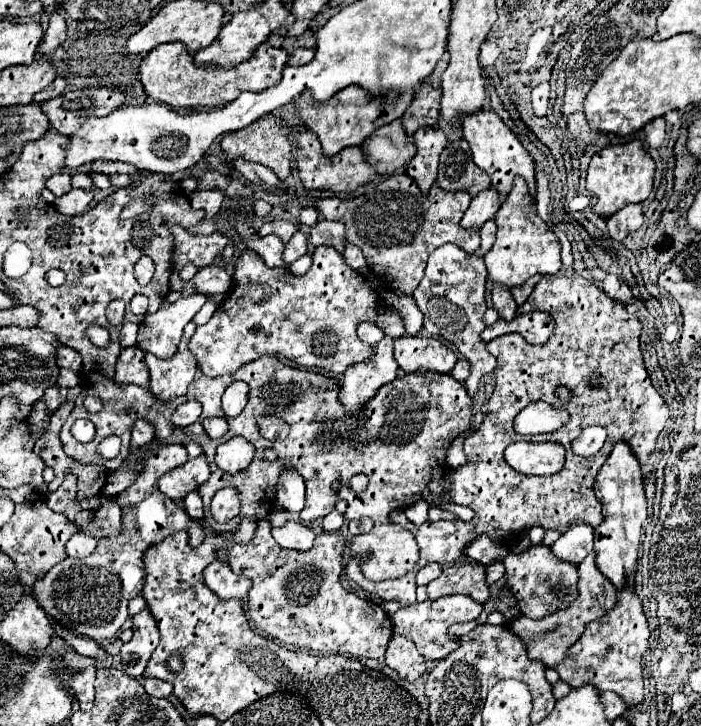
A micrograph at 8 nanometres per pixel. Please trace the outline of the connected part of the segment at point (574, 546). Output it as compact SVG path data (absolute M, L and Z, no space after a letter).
M572 524L554 544L552 552L558 560L580 564L594 546L594 530L588 524Z

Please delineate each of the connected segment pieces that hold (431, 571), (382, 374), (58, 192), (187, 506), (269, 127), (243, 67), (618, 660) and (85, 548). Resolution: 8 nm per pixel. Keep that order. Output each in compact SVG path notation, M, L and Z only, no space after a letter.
M426 564L424 568L418 570L418 574L416 574L416 582L426 586L426 584L430 584L434 578L438 578L440 572L442 572L442 566L440 566L440 564Z
M384 334L384 338L372 346L374 354L370 358L346 368L338 398L348 412L360 412L364 402L368 402L368 398L372 398L380 386L392 382L398 376L392 344L392 336Z
M60 172L60 174L54 174L48 182L46 182L46 188L54 194L54 196L64 196L72 190L72 184L70 184L70 174L68 172Z
M198 492L186 494L186 496L182 498L182 508L188 512L188 516L190 516L192 520L200 520L200 518L202 518L202 512L204 512L200 494L198 494Z
M266 114L262 118L258 118L256 122L252 122L250 126L224 134L220 148L224 150L226 162L229 166L237 158L246 158L248 162L258 162L264 164L268 168L272 168L276 172L276 176L280 180L288 178L290 174L290 162L292 162L292 144L290 144L290 126L276 114Z
M180 42L156 46L140 64L140 80L150 98L160 100L168 106L182 108L206 108L206 106L226 106L232 98L238 98L242 92L260 92L280 82L282 70L288 62L288 52L284 48L274 48L260 44L252 58L242 62L236 68L200 68L194 64L194 58L184 50Z
M626 586L618 592L618 604L606 618L590 622L580 636L580 640L568 650L568 658L556 668L560 680L570 684L572 688L592 684L596 690L610 690L618 694L630 708L644 700L644 684L642 684L642 654L648 648L648 622L642 612L640 598L636 596L632 586Z
M76 532L68 542L66 542L66 554L70 558L86 558L88 554L92 554L92 550L96 548L96 538L86 536L82 532Z

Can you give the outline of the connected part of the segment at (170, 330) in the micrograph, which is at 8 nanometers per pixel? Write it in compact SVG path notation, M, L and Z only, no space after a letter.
M204 294L182 296L176 302L164 302L160 308L146 316L138 330L138 348L152 352L158 358L170 358L180 344L184 326L204 306Z

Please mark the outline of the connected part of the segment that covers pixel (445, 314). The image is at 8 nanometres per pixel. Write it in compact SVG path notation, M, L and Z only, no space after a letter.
M486 222L480 228L482 244L474 254L464 254L458 246L444 244L440 246L430 258L426 266L426 274L420 286L414 290L414 300L420 312L424 314L424 330L432 336L442 336L452 342L458 352L470 362L470 376L464 382L470 396L474 396L480 388L480 378L496 368L496 358L486 350L480 334L486 328L482 322L482 314L486 312L486 266L482 256L492 248L496 240L496 226L494 222Z

